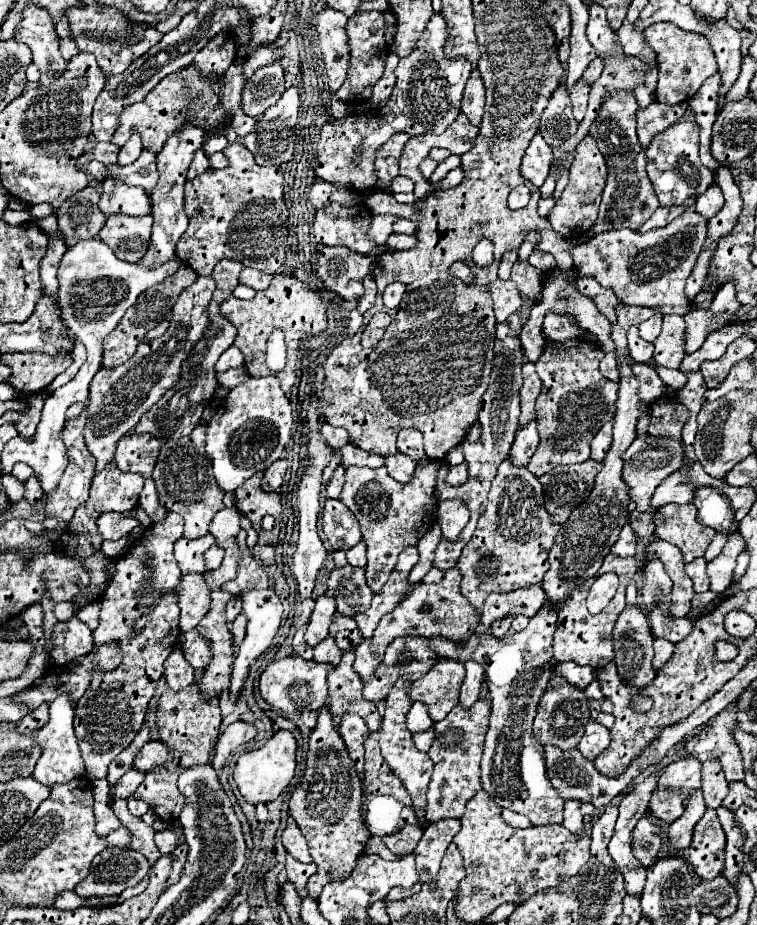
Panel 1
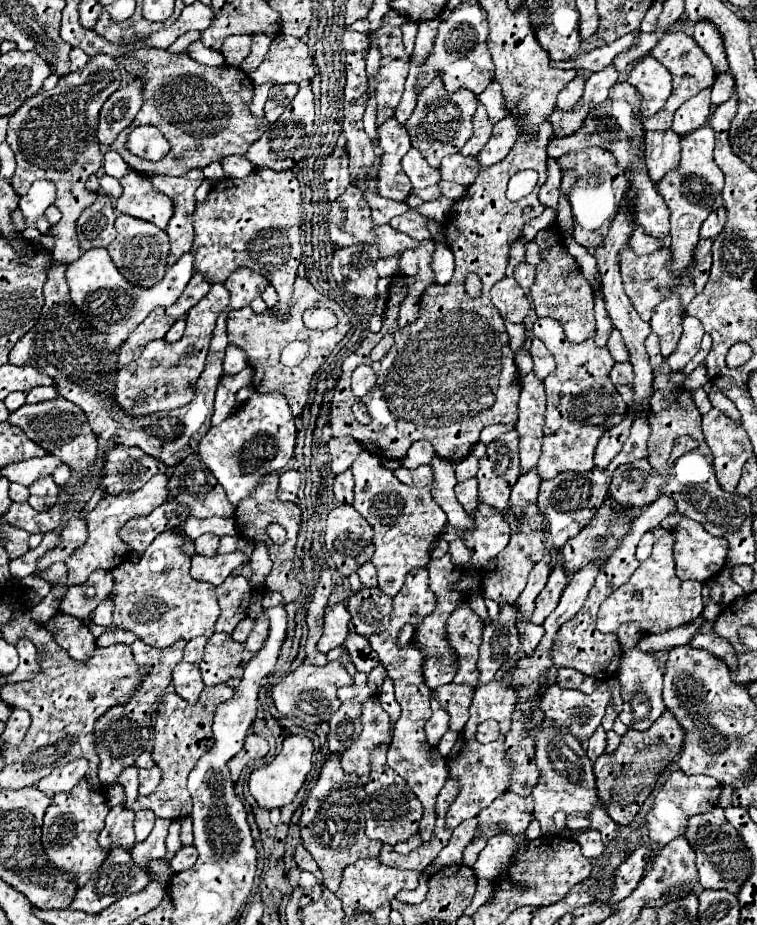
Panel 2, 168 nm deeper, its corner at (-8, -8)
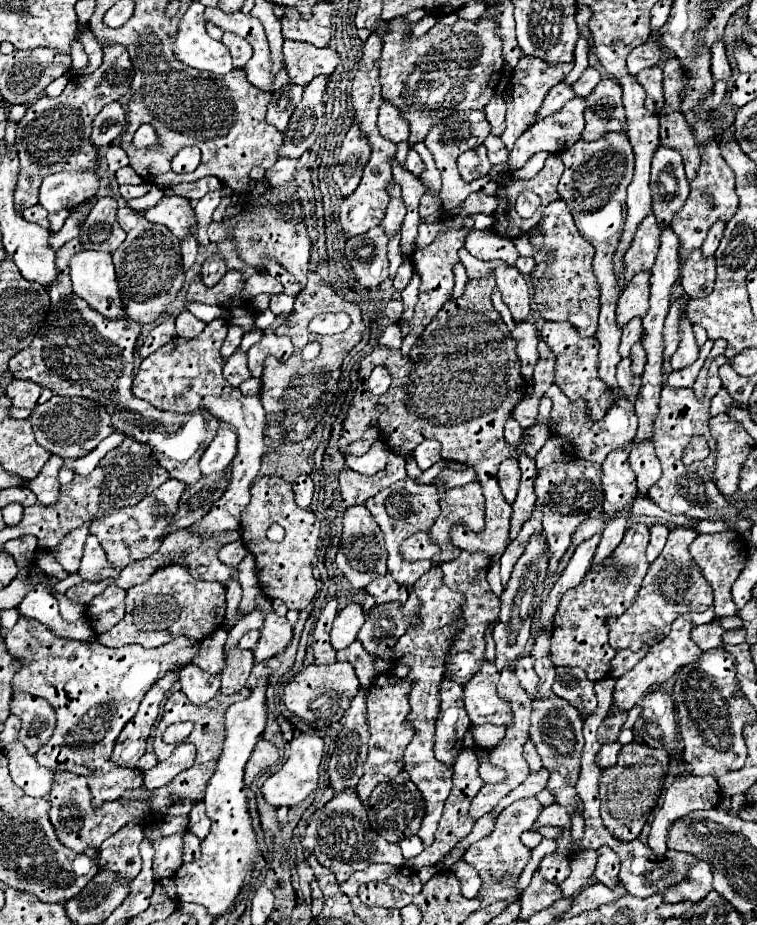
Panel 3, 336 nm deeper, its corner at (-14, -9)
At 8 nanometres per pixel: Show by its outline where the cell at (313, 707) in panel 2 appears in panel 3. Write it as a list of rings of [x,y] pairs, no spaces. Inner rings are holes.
[[[336,662],[330,666],[312,664],[312,666],[306,666],[302,672],[298,672],[290,684],[286,684],[284,704],[292,714],[306,720],[312,728],[322,730],[322,728],[338,722],[344,716],[344,712],[350,708],[350,700],[356,696],[358,688],[360,688],[358,676],[350,662]]]

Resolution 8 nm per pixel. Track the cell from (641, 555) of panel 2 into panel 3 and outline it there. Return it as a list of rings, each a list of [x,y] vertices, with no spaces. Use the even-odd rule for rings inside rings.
[[[650,524],[648,528],[650,528],[650,544],[648,544],[646,558],[648,558],[648,562],[652,562],[652,560],[658,558],[658,554],[662,552],[670,530],[668,530],[668,526],[664,526],[664,524]]]

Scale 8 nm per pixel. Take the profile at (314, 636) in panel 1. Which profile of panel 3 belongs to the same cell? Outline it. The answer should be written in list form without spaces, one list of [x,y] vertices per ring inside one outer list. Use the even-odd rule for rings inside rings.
[[[348,604],[344,610],[340,610],[332,628],[334,650],[342,650],[350,646],[356,640],[362,624],[364,624],[364,610],[360,604]]]

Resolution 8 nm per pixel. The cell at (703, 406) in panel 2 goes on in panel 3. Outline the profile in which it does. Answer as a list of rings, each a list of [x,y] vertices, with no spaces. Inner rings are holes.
[[[720,388],[720,392],[718,392],[718,394],[714,396],[714,400],[712,400],[710,412],[712,412],[712,416],[718,416],[718,414],[728,412],[730,408],[738,408],[738,402],[730,396],[730,392],[728,392],[726,388]]]

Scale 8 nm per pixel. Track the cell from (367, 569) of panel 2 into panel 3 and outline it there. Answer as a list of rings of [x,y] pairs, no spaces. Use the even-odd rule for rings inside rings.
[[[386,574],[374,582],[368,584],[366,592],[370,596],[374,596],[376,604],[386,604],[386,602],[392,602],[392,600],[398,600],[398,594],[400,594],[400,584],[392,578],[392,574]]]

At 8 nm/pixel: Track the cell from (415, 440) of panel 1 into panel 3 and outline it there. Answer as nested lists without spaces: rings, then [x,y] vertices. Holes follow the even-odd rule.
[[[424,440],[414,448],[414,460],[420,470],[428,470],[432,464],[440,460],[440,444],[436,440]]]

